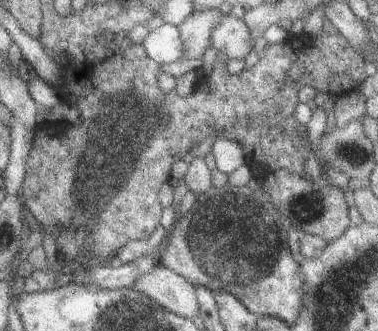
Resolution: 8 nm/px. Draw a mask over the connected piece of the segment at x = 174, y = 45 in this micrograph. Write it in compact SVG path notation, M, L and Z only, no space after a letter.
M161 25L153 29L141 42L153 66L174 63L183 55L179 29L173 25Z

